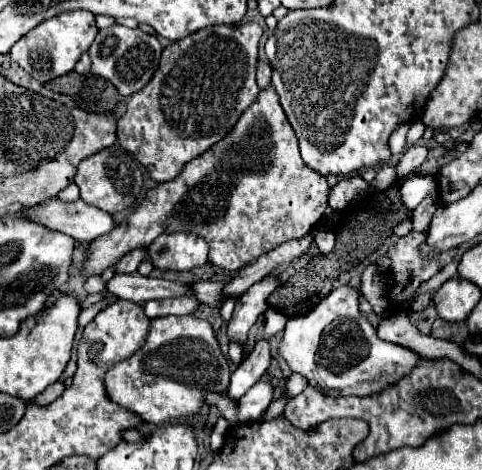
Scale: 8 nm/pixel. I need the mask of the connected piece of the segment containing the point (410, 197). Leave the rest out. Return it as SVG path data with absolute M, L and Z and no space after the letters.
M417 175L417 177L411 177L411 179L405 179L401 181L401 197L403 197L403 203L407 205L407 209L415 209L425 197L433 197L433 199L439 199L439 193L437 193L437 177L433 175Z

